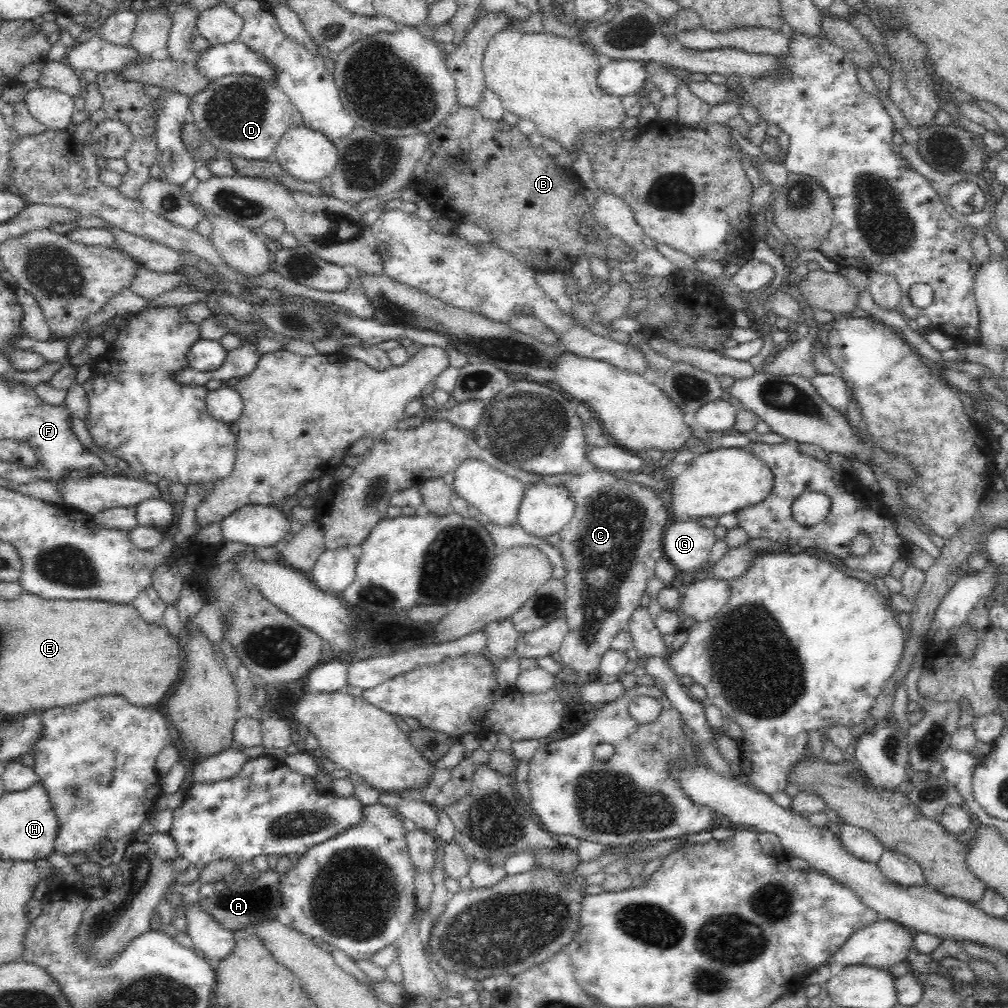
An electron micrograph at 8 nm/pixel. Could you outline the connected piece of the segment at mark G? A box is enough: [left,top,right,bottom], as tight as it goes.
[663,520,715,570]

